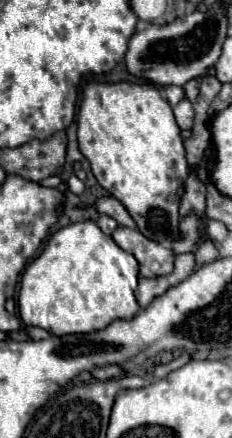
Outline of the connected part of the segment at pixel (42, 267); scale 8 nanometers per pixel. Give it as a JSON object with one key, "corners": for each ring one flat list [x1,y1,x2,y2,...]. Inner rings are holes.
{"corners":[[93,221,71,223,55,231,39,257,27,265,21,277,19,317,51,335,93,333,115,319,131,319,139,311,135,299,139,265]]}

